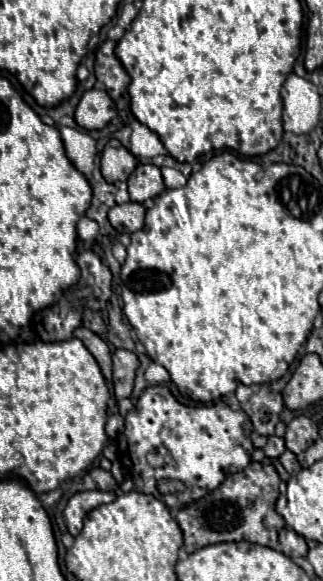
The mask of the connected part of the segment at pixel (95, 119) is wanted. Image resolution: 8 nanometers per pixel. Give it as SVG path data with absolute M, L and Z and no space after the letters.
M102 88L86 90L76 108L76 124L84 130L100 130L116 116L116 106Z

